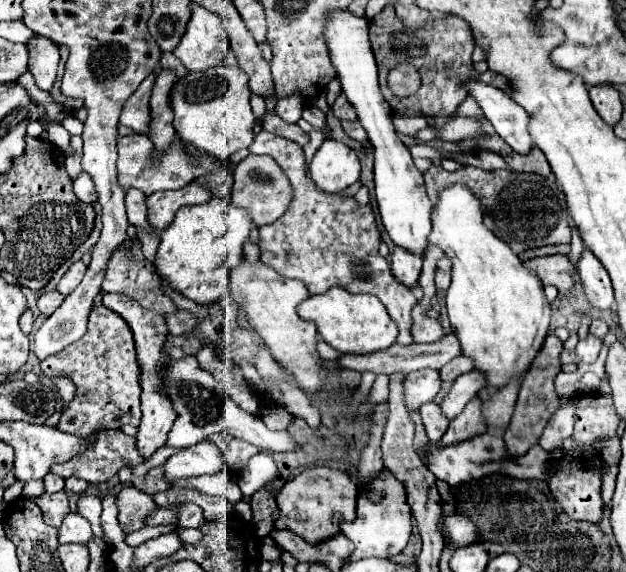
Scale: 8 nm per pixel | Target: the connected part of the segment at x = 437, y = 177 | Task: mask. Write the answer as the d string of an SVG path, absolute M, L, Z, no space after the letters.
M432 165L424 173L424 179L426 179L428 197L432 199L432 203L436 203L436 195L440 195L440 189L446 189L456 183L468 187L482 203L482 215L484 215L486 227L498 239L508 243L514 253L522 253L542 245L570 243L566 197L558 187L558 183L554 181L554 177L542 177L536 173L518 173L510 169L484 171L470 165L464 165L458 171L448 173L442 167Z

